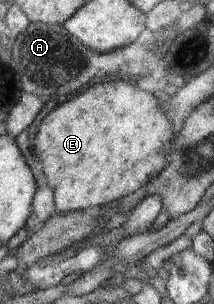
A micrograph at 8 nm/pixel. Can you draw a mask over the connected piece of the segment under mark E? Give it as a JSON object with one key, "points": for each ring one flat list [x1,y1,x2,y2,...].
{"points":[[116,78,91,85,83,93,51,109,37,127,33,147,42,163,47,186,52,189,55,211,67,213,105,206,141,189,163,171,173,138,171,123,152,92,139,89,131,79]]}

